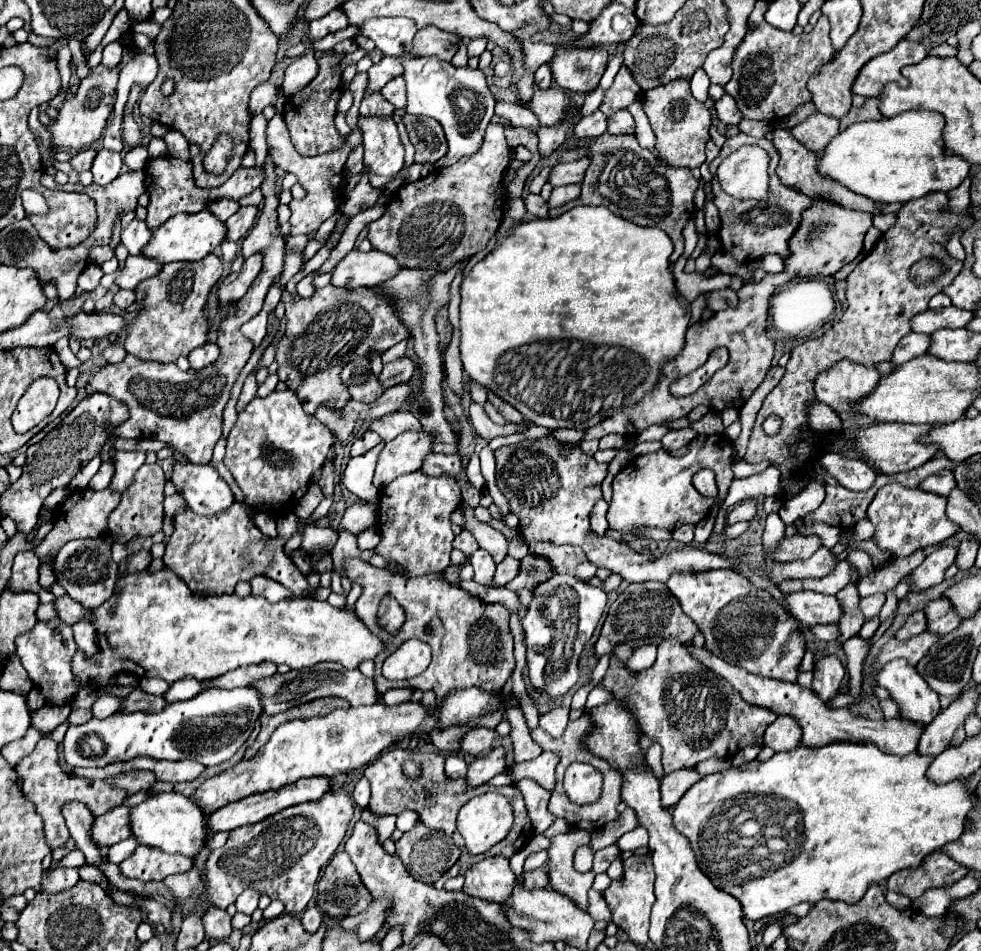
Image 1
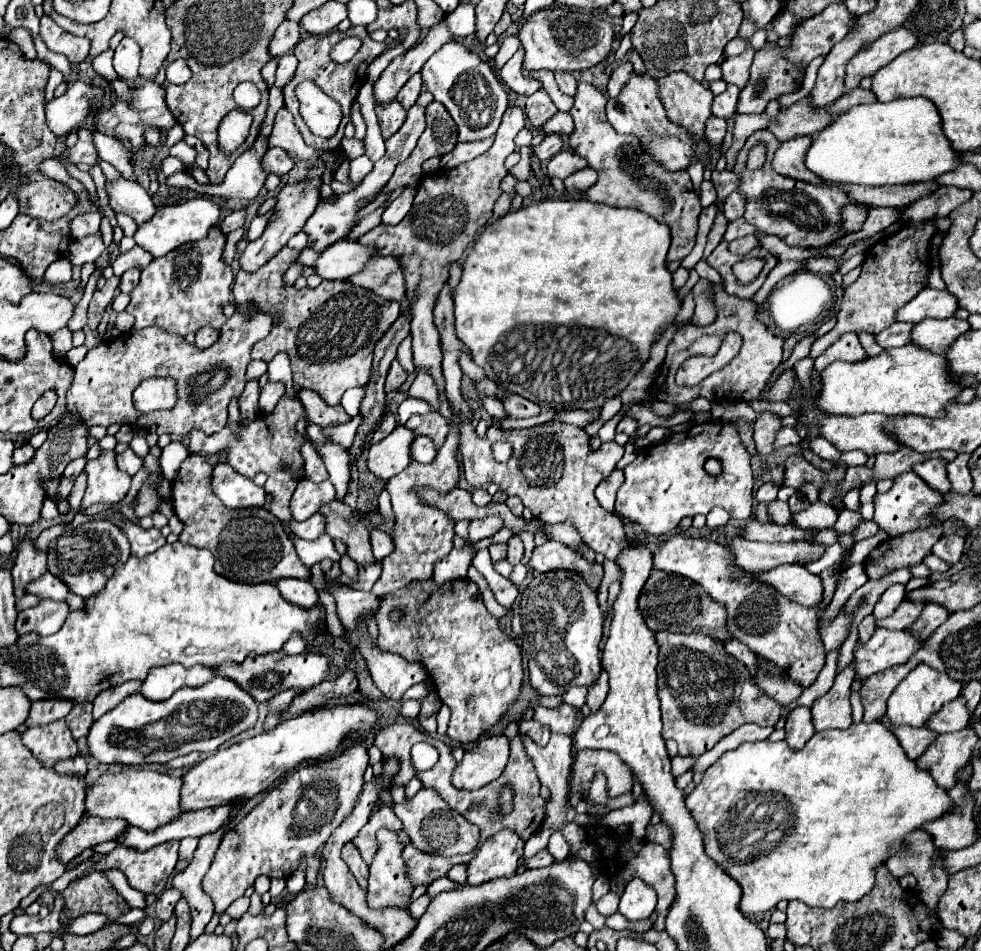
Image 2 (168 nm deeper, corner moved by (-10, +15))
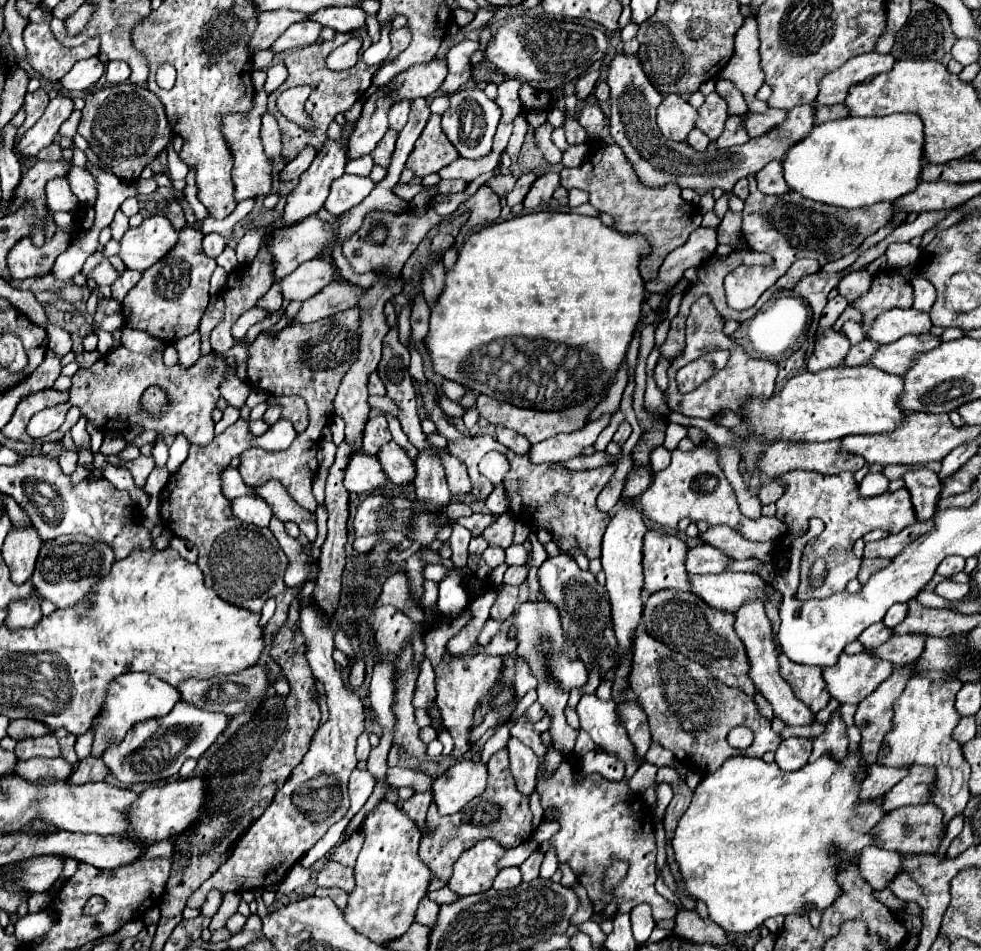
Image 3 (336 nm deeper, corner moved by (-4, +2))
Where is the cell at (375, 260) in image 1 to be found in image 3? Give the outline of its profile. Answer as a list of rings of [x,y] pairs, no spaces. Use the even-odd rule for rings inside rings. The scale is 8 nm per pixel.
[[[324,259],[308,261],[308,265],[300,265],[296,273],[282,279],[282,295],[288,301],[306,301],[330,285],[336,279],[336,271],[338,269]]]

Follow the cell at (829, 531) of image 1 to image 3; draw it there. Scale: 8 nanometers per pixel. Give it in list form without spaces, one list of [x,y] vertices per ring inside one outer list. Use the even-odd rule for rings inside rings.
[[[704,445],[692,451],[672,451],[670,465],[662,471],[650,471],[650,487],[634,497],[632,505],[662,529],[676,529],[678,521],[688,517],[692,523],[706,521],[708,525],[728,525],[750,541],[776,541],[780,533],[788,533],[788,527],[778,517],[760,517],[752,521],[740,513],[736,493],[722,473],[718,457],[718,449]]]

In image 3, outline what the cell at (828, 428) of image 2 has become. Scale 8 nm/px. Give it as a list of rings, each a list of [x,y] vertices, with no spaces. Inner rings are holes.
[[[836,439],[836,441],[828,441],[828,443],[808,443],[808,441],[776,441],[772,443],[762,459],[760,459],[760,471],[764,475],[768,475],[770,479],[780,475],[780,473],[786,473],[786,471],[792,471],[792,469],[806,469],[806,471],[818,471],[818,473],[824,473],[824,475],[838,475],[842,471],[858,471],[860,467],[864,467],[864,459],[856,453],[846,453],[842,451],[842,439]]]

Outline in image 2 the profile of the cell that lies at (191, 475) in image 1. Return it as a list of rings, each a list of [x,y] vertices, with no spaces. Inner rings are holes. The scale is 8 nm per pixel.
[[[216,464],[212,474],[214,494],[228,508],[260,508],[266,504],[266,490],[250,478],[234,472],[228,464]]]

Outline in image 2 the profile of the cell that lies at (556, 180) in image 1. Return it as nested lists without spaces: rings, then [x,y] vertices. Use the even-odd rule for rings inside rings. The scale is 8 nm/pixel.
[[[560,152],[560,154],[556,154],[556,156],[548,162],[546,174],[548,174],[550,178],[560,178],[560,180],[564,180],[564,178],[568,178],[570,174],[574,174],[574,172],[578,172],[578,170],[582,170],[582,168],[586,168],[586,160],[580,160],[574,152]]]

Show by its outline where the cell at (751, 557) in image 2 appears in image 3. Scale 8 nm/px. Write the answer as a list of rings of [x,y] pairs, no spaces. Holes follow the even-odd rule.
[[[712,545],[692,547],[686,561],[688,573],[724,573],[730,563],[734,563],[734,559]]]

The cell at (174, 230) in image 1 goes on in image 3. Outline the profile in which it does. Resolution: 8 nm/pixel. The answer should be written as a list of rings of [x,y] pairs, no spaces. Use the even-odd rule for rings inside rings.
[[[152,215],[140,227],[128,229],[120,241],[120,259],[128,269],[146,271],[168,253],[180,231],[176,231],[166,215]]]

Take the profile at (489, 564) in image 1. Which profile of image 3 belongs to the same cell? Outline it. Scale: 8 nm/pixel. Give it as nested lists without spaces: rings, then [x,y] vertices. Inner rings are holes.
[[[488,547],[484,553],[482,553],[482,559],[486,561],[486,565],[490,569],[496,569],[498,565],[504,563],[504,549],[500,547]]]

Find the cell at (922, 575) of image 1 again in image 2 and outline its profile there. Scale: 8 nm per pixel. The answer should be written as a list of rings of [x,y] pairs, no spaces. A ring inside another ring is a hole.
[[[948,534],[948,536],[942,536],[938,540],[938,544],[934,544],[934,550],[932,550],[938,558],[946,560],[948,564],[956,564],[960,562],[962,554],[964,554],[964,538],[958,536],[958,534]]]

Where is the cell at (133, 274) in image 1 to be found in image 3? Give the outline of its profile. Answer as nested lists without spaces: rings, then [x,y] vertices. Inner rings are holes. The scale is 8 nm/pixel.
[[[104,259],[88,277],[92,277],[98,285],[112,285],[120,275],[122,275],[122,271],[114,269],[114,267],[110,265],[110,261]]]

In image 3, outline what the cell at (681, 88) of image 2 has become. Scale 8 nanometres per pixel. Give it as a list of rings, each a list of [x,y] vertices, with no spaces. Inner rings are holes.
[[[678,93],[666,95],[658,107],[658,127],[662,135],[672,141],[686,141],[696,119],[698,111]]]

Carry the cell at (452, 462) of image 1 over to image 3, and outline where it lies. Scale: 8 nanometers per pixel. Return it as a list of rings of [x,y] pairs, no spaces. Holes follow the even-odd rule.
[[[390,441],[378,451],[380,463],[384,465],[384,473],[396,485],[412,483],[416,477],[416,465],[408,457],[408,451],[402,449],[398,443]]]

